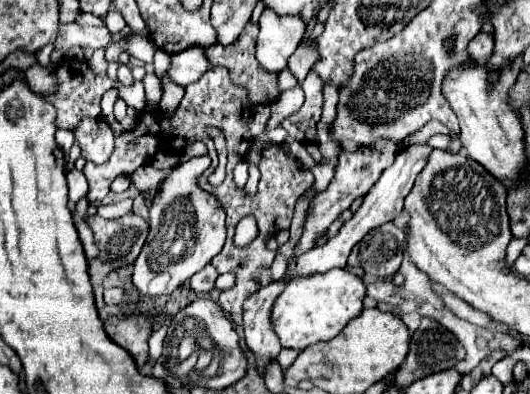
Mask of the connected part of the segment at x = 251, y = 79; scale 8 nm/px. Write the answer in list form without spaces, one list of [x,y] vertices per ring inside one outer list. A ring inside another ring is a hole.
[[[248,23],[236,43],[232,45],[214,43],[206,47],[206,55],[212,65],[228,67],[234,83],[244,85],[248,91],[260,91],[256,93],[256,103],[264,103],[270,99],[268,93],[264,91],[278,91],[278,83],[276,75],[264,71],[254,57],[256,35],[258,35],[258,25]]]

